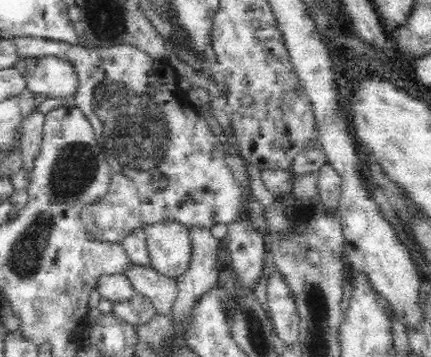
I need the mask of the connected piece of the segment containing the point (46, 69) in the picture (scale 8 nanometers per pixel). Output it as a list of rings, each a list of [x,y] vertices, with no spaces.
[[[52,56],[37,58],[35,66],[25,73],[26,88],[46,99],[72,99],[79,81],[70,62]]]

